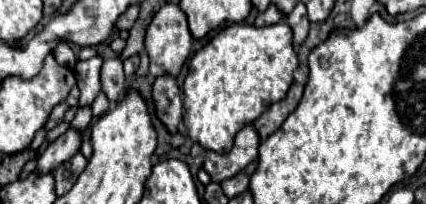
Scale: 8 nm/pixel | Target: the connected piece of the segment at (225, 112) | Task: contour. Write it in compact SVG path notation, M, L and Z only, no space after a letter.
M282 20L272 26L248 26L248 24L232 24L218 32L196 56L190 60L186 80L182 84L184 92L184 126L188 128L188 136L192 142L198 142L204 150L212 150L224 154L232 148L234 136L246 124L252 124L268 106L284 100L288 88L292 86L294 70L298 68L298 58L292 48L292 30Z

